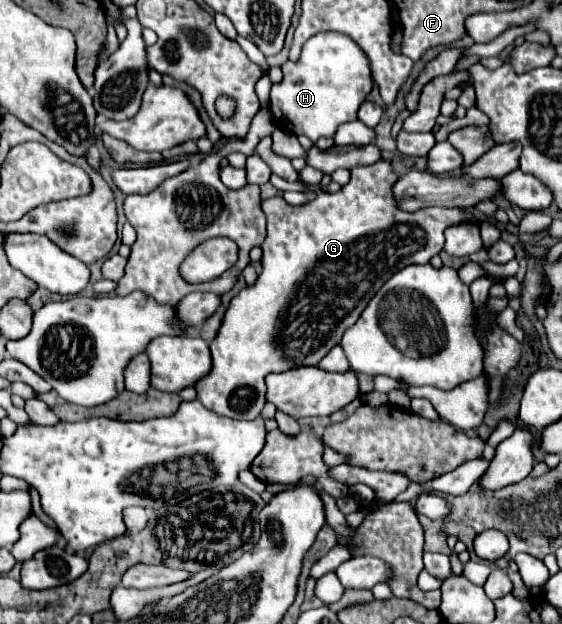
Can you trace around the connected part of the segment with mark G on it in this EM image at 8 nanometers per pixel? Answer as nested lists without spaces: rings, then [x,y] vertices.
[[[379,159],[377,163],[373,165],[359,165],[359,167],[353,167],[351,169],[351,181],[339,191],[339,193],[317,193],[317,197],[307,203],[307,205],[301,205],[301,207],[293,207],[289,205],[283,197],[271,197],[271,199],[265,199],[263,201],[263,213],[267,215],[267,239],[263,241],[261,249],[263,249],[263,273],[257,277],[255,285],[253,287],[245,287],[229,305],[227,313],[225,313],[225,319],[223,319],[223,325],[217,333],[217,337],[211,341],[211,355],[213,355],[213,369],[207,377],[203,377],[195,389],[197,389],[197,397],[199,401],[209,409],[209,411],[215,411],[217,415],[223,415],[223,417],[231,417],[231,419],[245,419],[245,421],[251,421],[255,417],[261,415],[263,407],[265,407],[265,377],[269,373],[281,373],[281,371],[287,371],[287,369],[293,369],[293,367],[303,367],[303,365],[317,365],[327,353],[329,349],[333,349],[345,329],[349,329],[357,319],[359,315],[363,313],[363,309],[367,307],[367,303],[371,301],[371,297],[375,295],[375,291],[379,291],[379,287],[393,275],[397,273],[399,269],[407,267],[407,265],[413,265],[413,263],[429,263],[429,259],[433,255],[437,255],[441,249],[443,249],[443,231],[445,227],[449,225],[455,225],[455,223],[479,223],[477,217],[473,217],[471,213],[463,211],[463,209],[445,209],[445,207],[427,207],[427,209],[419,209],[419,211],[403,211],[395,205],[395,197],[393,197],[393,185],[395,185],[395,179],[399,179],[399,175],[393,171],[391,167],[391,161],[385,161],[385,159]]]

